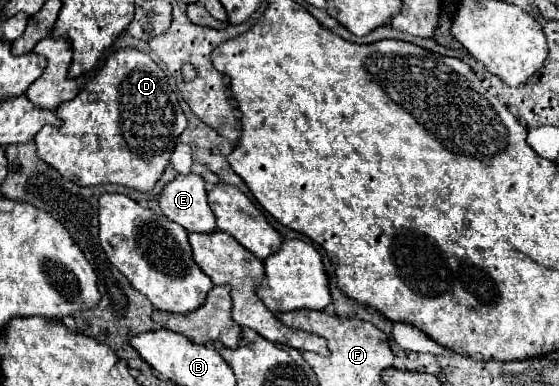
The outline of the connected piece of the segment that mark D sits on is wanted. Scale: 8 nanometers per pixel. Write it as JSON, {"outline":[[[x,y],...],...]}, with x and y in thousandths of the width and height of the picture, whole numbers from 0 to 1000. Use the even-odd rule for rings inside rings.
{"outline":[[[245,124],[199,135],[152,228],[131,259],[102,275],[98,295],[109,306],[109,326],[77,326],[63,352],[73,415],[145,482],[195,472],[249,497],[267,497],[288,461],[317,358],[335,326],[299,192]]]}

